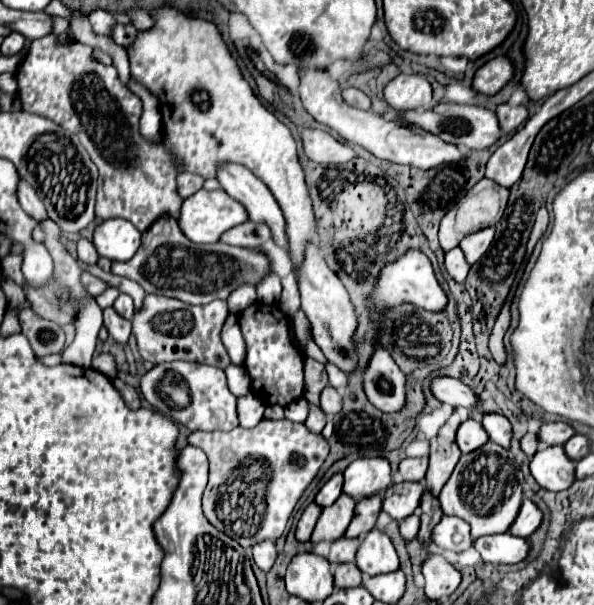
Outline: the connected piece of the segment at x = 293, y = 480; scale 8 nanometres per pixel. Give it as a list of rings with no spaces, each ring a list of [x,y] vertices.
[[[263,418],[257,428],[237,426],[231,432],[191,432],[187,436],[187,442],[201,448],[209,458],[209,484],[203,494],[205,518],[217,530],[225,532],[245,548],[267,538],[277,540],[283,534],[297,500],[301,498],[309,482],[317,476],[321,464],[329,454],[329,444],[321,434],[307,430],[307,426],[301,422],[289,422],[287,418]]]

